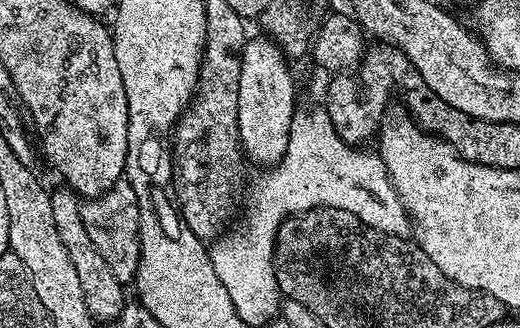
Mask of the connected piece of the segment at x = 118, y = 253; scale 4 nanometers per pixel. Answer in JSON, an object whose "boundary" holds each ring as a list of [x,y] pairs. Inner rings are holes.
{"boundary":[[[123,180],[108,188],[108,192],[100,197],[85,199],[82,202],[82,219],[84,232],[88,232],[92,244],[96,244],[112,276],[123,284],[133,283],[140,264],[140,208],[132,184]]]}

